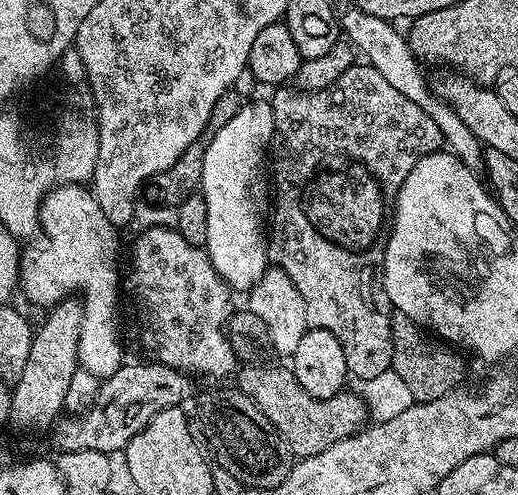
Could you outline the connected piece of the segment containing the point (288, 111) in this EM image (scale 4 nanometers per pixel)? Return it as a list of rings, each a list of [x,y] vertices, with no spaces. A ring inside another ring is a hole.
[[[367,62],[355,63],[333,84],[319,91],[300,92],[284,86],[272,94],[270,102],[276,128],[271,143],[268,261],[282,269],[303,296],[307,326],[331,332],[331,336],[343,344],[343,356],[347,356],[350,375],[357,380],[371,380],[392,367],[391,324],[395,311],[389,305],[385,287],[384,253],[365,253],[376,244],[377,237],[378,242],[382,237],[387,222],[385,206],[396,199],[411,168],[415,168],[423,156],[442,149],[439,126]]]

